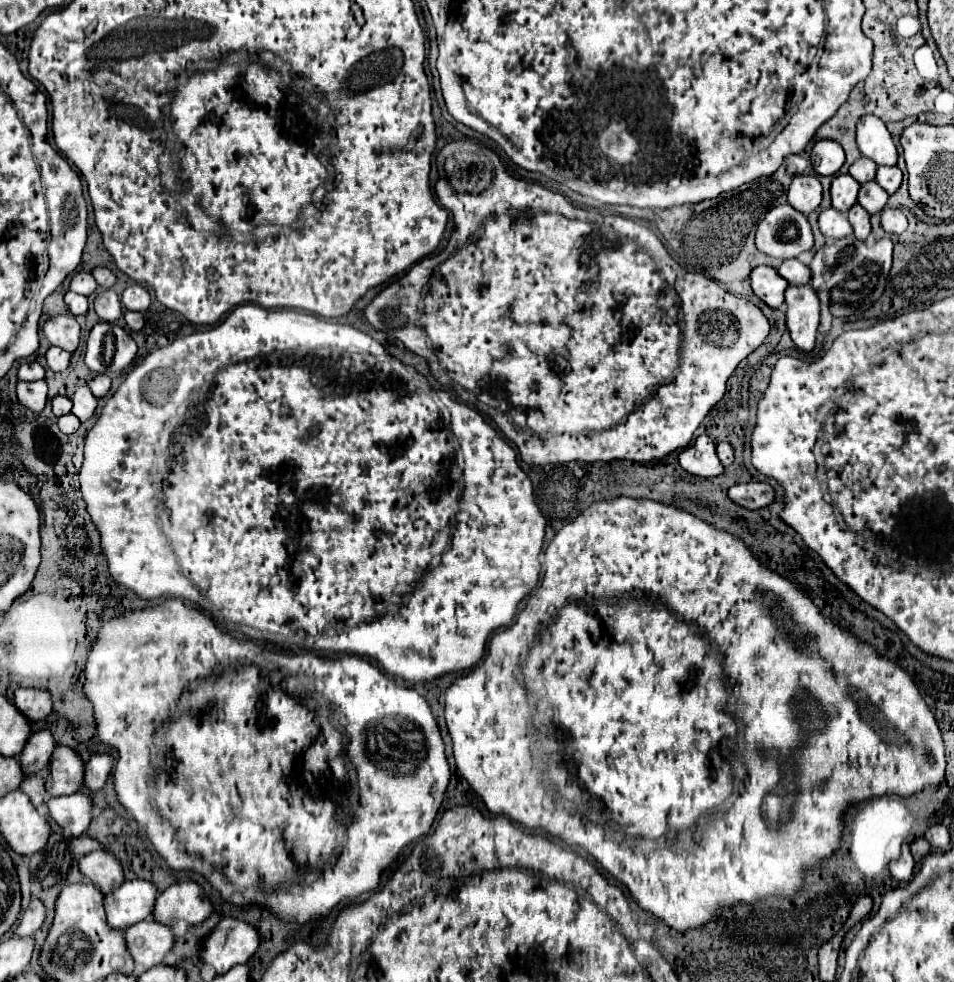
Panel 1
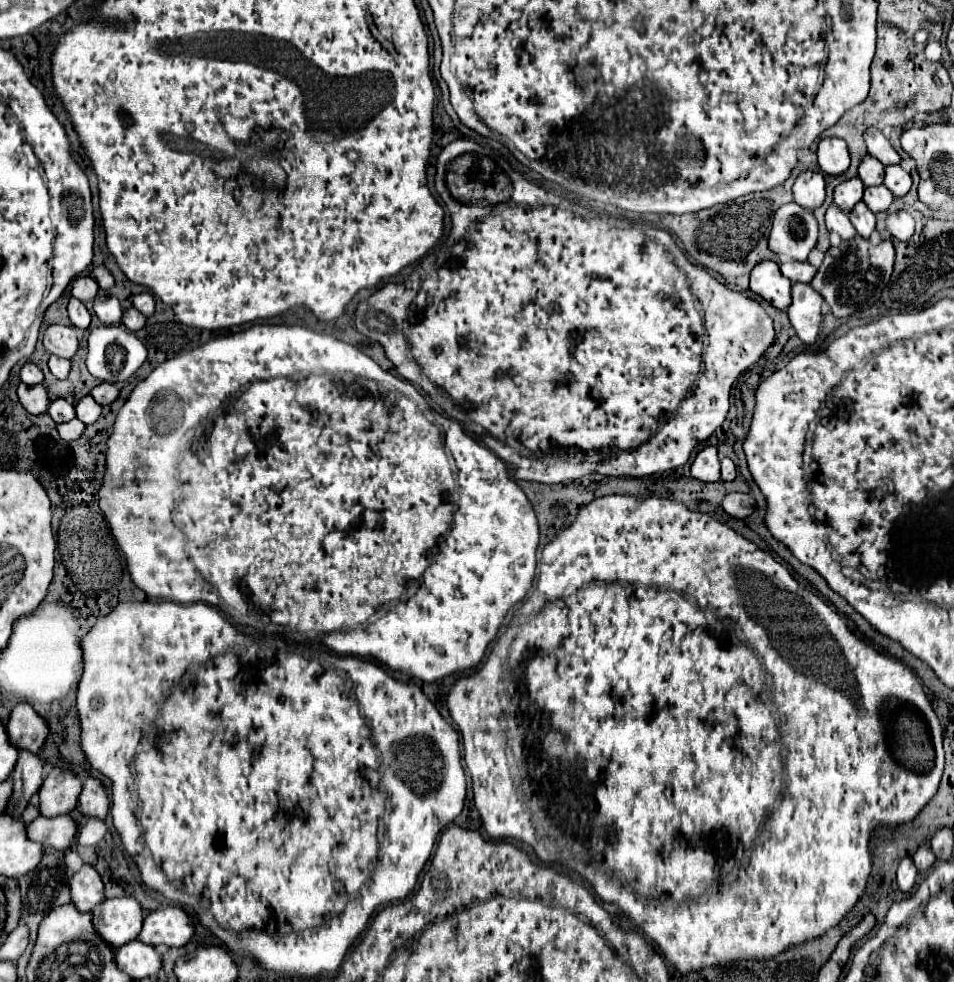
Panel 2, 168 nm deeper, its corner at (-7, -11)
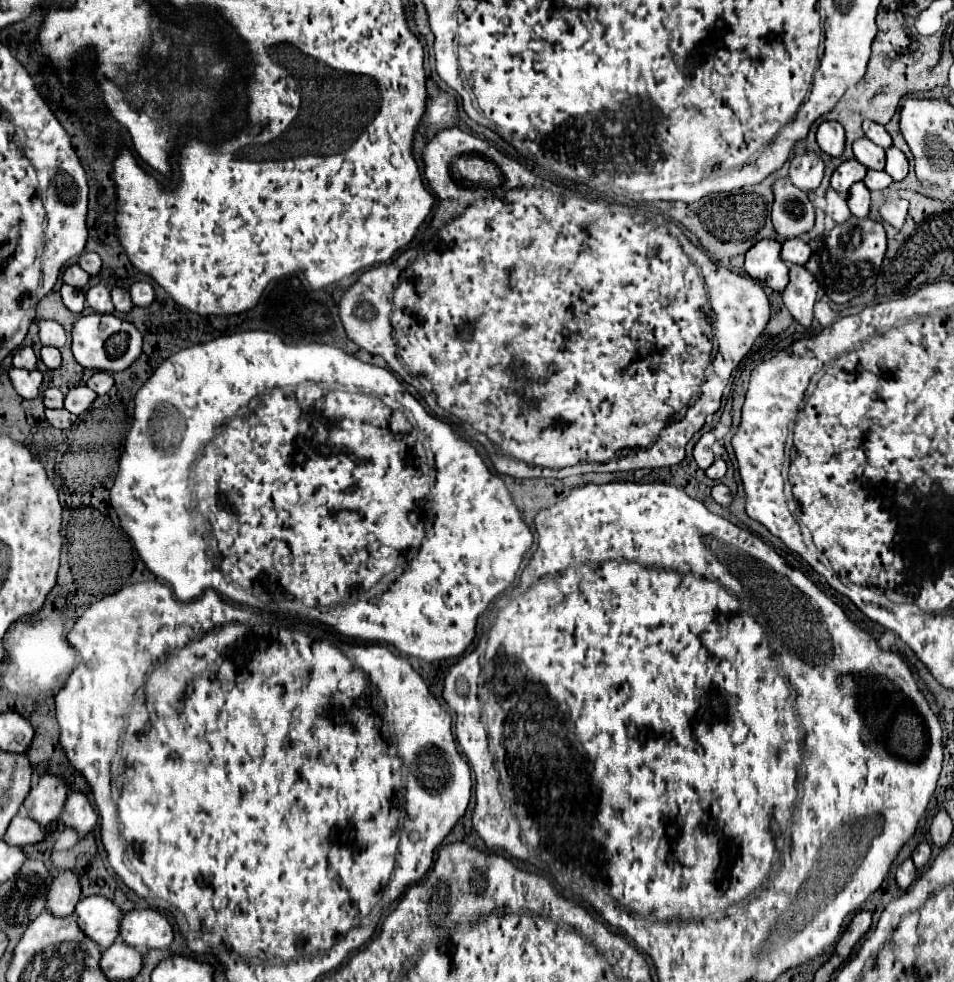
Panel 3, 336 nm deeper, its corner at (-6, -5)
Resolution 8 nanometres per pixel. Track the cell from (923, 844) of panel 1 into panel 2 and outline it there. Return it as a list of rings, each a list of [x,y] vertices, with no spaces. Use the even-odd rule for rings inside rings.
[[[922,845],[922,847],[912,855],[912,859],[914,859],[914,865],[916,865],[916,869],[918,869],[920,873],[928,871],[928,869],[936,863],[936,857],[934,857],[934,853],[932,853],[932,849],[930,849],[928,845]]]

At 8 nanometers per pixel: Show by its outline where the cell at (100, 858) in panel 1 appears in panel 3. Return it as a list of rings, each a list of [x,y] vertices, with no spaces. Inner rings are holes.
[[[71,869],[61,871],[59,877],[55,877],[49,887],[47,911],[51,911],[57,917],[67,917],[75,911],[75,905],[79,899],[83,899],[79,875]]]

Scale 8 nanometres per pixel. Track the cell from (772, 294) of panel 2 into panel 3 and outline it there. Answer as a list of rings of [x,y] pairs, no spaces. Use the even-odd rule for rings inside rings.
[[[763,239],[753,245],[745,255],[745,271],[749,277],[769,285],[773,291],[781,293],[789,283],[789,269],[779,257],[781,243],[773,239]]]

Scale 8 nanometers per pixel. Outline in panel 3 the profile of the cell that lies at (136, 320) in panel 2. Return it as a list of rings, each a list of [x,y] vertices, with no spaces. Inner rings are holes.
[[[113,287],[113,289],[111,289],[111,299],[113,299],[115,309],[121,311],[121,313],[129,313],[129,311],[135,307],[133,301],[131,301],[131,297],[129,297],[129,293],[127,293],[125,289]]]

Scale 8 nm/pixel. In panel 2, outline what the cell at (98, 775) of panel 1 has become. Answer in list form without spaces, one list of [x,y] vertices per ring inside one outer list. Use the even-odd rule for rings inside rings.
[[[86,779],[82,793],[80,793],[80,801],[78,801],[78,811],[86,817],[96,817],[96,819],[104,819],[108,813],[108,795],[106,789],[102,787],[102,783],[98,779]]]

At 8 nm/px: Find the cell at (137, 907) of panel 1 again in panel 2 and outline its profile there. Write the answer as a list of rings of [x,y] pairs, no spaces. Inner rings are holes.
[[[132,897],[104,899],[102,903],[98,903],[98,907],[94,907],[92,921],[98,935],[112,949],[118,949],[138,937],[144,913],[140,909],[140,903]]]

